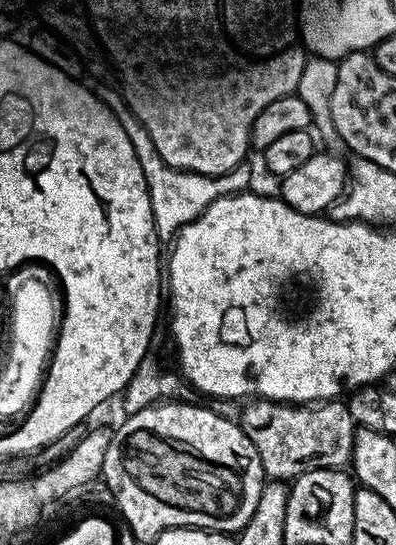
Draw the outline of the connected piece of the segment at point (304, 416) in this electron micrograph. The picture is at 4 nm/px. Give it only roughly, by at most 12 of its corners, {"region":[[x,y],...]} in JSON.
{"region":[[254,400],[240,425],[267,479],[351,465],[345,401]]}

